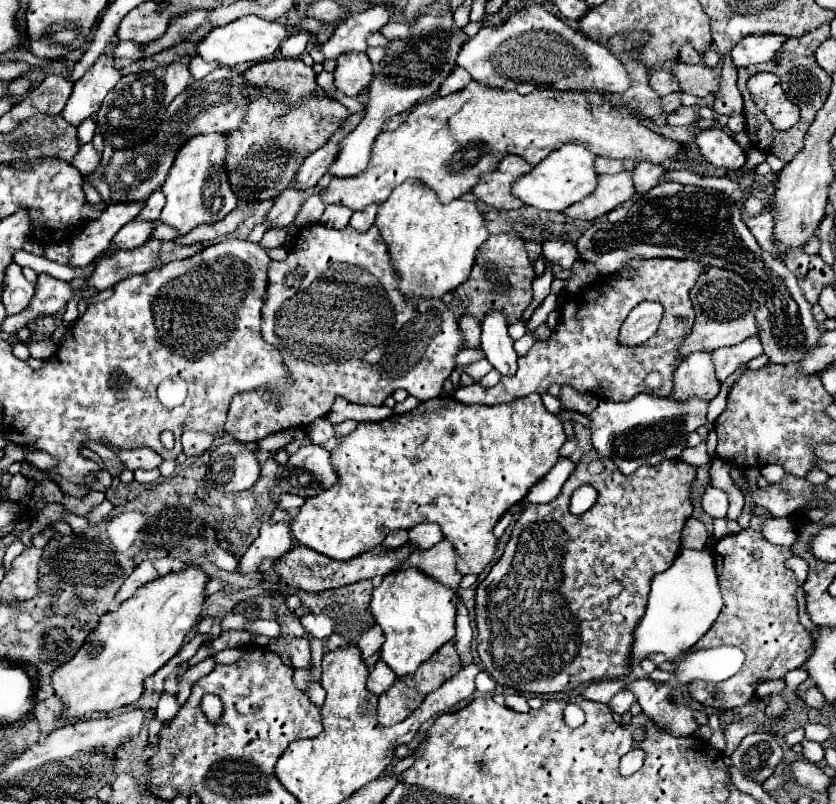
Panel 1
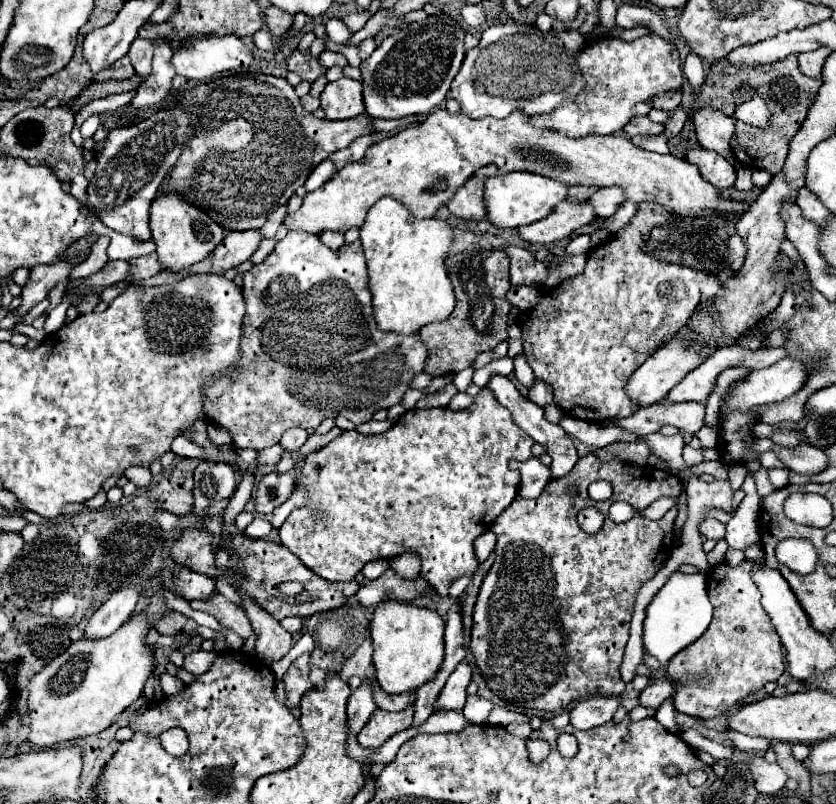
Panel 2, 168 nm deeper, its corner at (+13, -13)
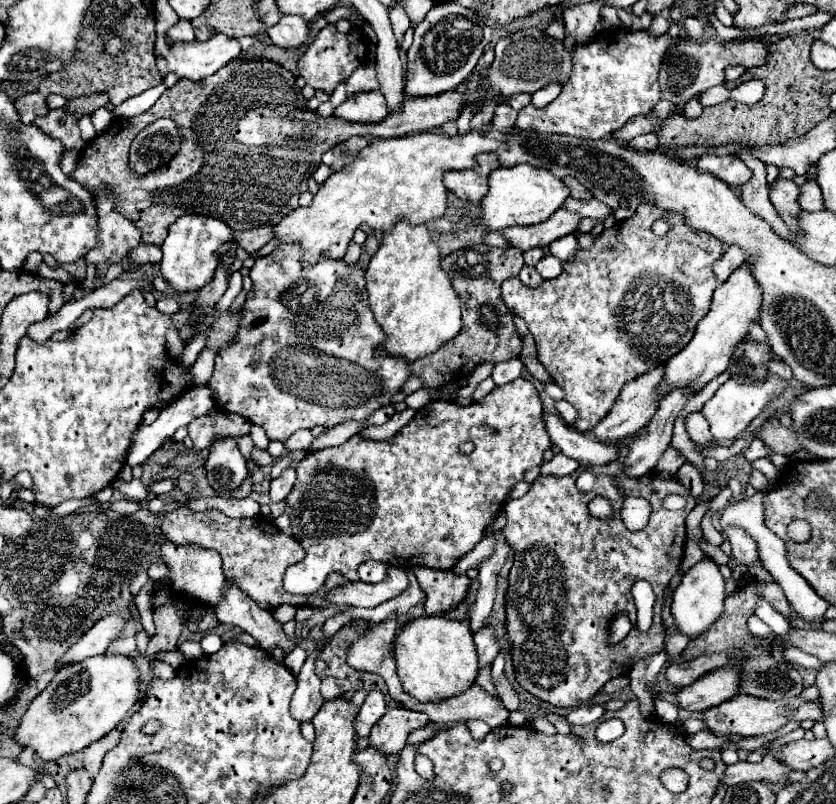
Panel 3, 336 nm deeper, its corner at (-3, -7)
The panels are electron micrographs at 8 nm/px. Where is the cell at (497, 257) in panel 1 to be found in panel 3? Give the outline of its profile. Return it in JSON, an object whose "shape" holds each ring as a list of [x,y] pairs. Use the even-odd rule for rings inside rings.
{"shape":[[[486,244],[462,248],[442,258],[442,268],[448,272],[452,288],[456,288],[462,304],[462,330],[438,352],[412,364],[410,372],[422,380],[424,388],[442,388],[444,384],[460,382],[474,370],[474,366],[486,360],[496,364],[518,356],[520,336],[514,328],[512,312],[502,300],[500,284],[512,276],[518,276],[522,266],[522,252],[518,248],[492,248]]]}

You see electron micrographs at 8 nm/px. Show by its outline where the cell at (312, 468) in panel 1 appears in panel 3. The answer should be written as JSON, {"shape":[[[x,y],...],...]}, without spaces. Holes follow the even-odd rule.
{"shape":[[[286,468],[278,478],[270,480],[270,498],[272,502],[284,502],[288,492],[292,490],[292,484],[296,482],[296,470],[294,468]]]}

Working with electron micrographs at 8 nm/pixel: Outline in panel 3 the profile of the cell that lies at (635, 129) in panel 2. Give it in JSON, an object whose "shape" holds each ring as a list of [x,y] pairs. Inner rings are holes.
{"shape":[[[636,116],[636,118],[628,120],[628,124],[624,124],[624,128],[616,130],[612,134],[612,138],[618,140],[618,142],[630,142],[632,138],[636,138],[640,134],[656,132],[658,128],[660,128],[660,118],[654,118],[654,116]]]}

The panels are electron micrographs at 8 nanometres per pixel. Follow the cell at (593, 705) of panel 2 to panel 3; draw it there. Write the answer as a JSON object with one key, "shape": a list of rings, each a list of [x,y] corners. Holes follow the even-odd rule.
{"shape":[[[584,704],[584,706],[578,706],[574,708],[566,720],[570,726],[574,724],[592,724],[596,720],[600,720],[604,714],[604,704]]]}

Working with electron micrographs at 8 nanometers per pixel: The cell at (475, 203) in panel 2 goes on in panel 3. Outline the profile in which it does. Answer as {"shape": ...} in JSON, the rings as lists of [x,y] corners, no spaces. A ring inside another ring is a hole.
{"shape":[[[494,154],[476,156],[476,166],[468,170],[444,172],[444,186],[462,200],[480,204],[482,196],[488,192],[488,174],[498,168],[498,158]]]}

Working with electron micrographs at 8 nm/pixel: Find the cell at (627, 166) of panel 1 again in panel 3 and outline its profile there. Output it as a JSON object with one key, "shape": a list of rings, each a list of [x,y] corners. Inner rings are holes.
{"shape":[[[566,176],[562,182],[570,188],[570,196],[572,196],[572,198],[580,198],[580,200],[590,198],[590,192],[588,192],[578,180],[572,180],[572,176]]]}

